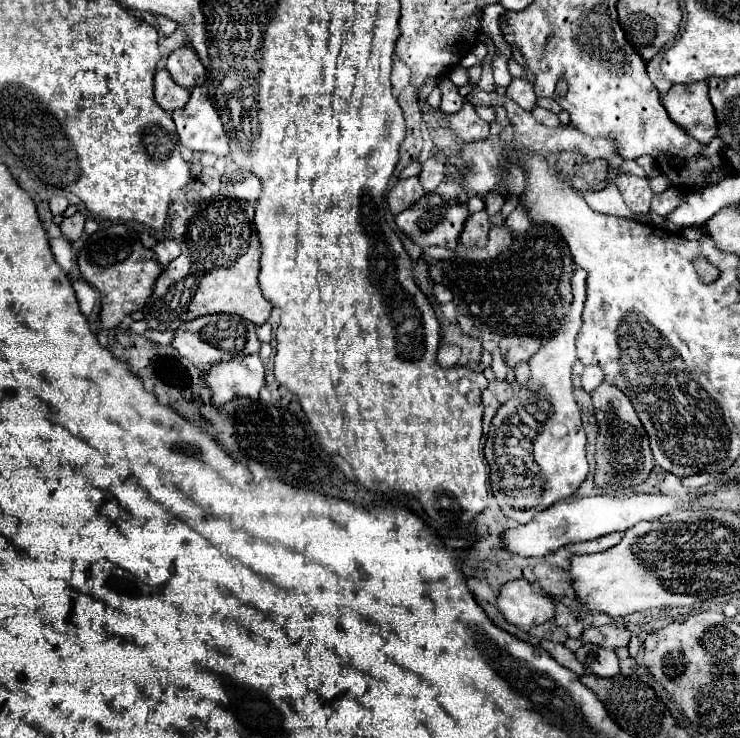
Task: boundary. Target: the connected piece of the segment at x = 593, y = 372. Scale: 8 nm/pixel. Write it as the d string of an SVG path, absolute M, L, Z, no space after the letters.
M587 366L581 374L581 386L585 392L595 390L603 382L603 372L597 366Z

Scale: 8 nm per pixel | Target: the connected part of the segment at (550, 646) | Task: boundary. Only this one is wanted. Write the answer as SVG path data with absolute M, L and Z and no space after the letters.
M543 640L541 646L547 650L547 654L557 660L561 666L565 666L567 670L575 672L577 676L583 676L585 674L585 668L583 664L575 658L575 654L571 650L567 650L563 644L557 644L557 642L549 642L549 640Z

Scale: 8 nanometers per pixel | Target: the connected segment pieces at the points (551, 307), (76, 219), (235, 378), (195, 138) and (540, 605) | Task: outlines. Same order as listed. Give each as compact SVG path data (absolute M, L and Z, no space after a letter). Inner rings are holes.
M531 224L525 234L517 234L509 250L497 258L485 262L449 260L431 266L431 278L453 292L459 314L473 318L481 332L529 334L543 340L549 340L565 318L563 312L573 298L569 284L573 272L575 262L563 238L551 226L539 224ZM479 286L491 290L481 292Z
M77 212L77 214L73 214L73 216L69 216L69 218L63 220L61 230L63 230L63 234L65 234L67 240L75 242L75 240L81 238L81 234L83 234L83 226L85 226L85 216Z
M251 354L215 364L203 378L211 388L215 406L223 406L233 396L257 398L259 390L265 386L265 366L259 360L259 354Z
M199 86L193 88L187 106L173 112L173 122L185 148L195 152L213 152L217 156L229 154L229 140L221 118L209 98L201 94Z
M525 580L507 582L497 606L505 620L519 628L531 628L555 616L555 600Z

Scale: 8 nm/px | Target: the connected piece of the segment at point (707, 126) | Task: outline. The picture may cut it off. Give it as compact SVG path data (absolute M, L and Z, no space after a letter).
M707 82L671 86L671 90L663 96L663 106L673 122L685 128L685 132L695 140L709 144L717 136L715 110L707 94Z

